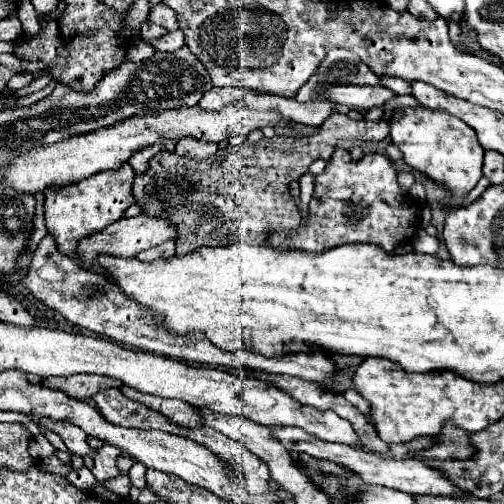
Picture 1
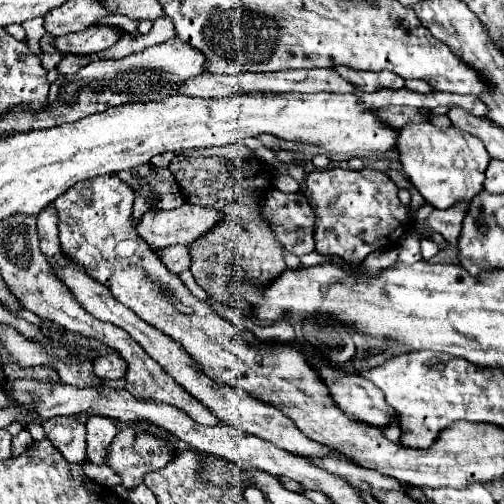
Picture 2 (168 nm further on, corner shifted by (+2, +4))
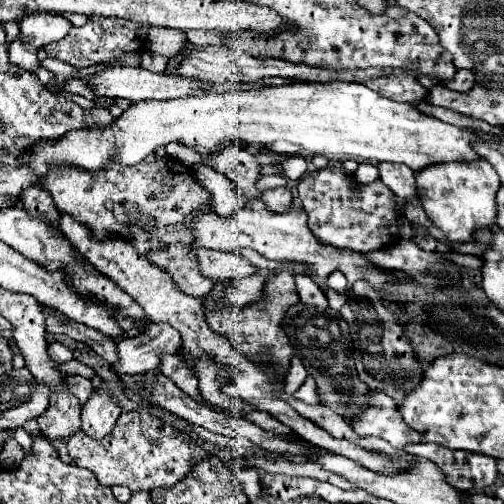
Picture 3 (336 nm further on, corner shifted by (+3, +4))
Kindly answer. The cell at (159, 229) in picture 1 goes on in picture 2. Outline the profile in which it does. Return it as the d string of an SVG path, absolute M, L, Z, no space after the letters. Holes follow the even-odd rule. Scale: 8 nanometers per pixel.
M181 204L175 210L159 210L159 212L145 212L143 220L139 222L139 226L135 230L139 230L139 236L153 248L167 248L167 246L175 246L175 244L193 244L197 238L201 238L203 234L207 234L211 228L215 228L219 224L219 220L223 218L223 214L211 206L197 206L197 204Z

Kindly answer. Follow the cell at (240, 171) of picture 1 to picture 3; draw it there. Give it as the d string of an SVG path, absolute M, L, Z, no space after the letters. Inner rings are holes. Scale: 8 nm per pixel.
M280 270L280 272L268 272L266 282L264 282L264 292L260 296L260 300L256 300L254 304L248 304L244 308L230 308L226 306L226 288L232 284L232 280L214 280L212 290L204 296L204 312L206 312L206 320L210 322L210 326L228 336L230 342L234 344L234 348L246 356L246 358L254 358L260 352L268 352L274 358L274 366L276 368L284 368L284 372L288 372L288 364L290 364L290 356L292 356L292 344L286 336L286 332L282 332L282 316L286 314L286 308L294 306L294 302L300 302L298 292L296 292L296 284L294 284L294 276L288 270Z

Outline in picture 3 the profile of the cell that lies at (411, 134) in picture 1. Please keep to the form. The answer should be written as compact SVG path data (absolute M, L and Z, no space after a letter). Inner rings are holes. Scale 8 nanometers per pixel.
M478 158L474 164L430 164L430 168L414 172L414 176L428 220L440 228L450 242L472 242L472 232L476 226L488 226L496 222L496 192L500 188L500 180L488 160Z

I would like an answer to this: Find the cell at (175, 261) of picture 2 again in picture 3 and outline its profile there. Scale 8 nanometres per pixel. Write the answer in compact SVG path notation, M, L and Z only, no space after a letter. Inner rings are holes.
M194 248L192 258L198 262L202 276L216 280L216 278L242 278L254 274L258 268L252 266L244 256L230 254L230 252L218 252L208 248Z

